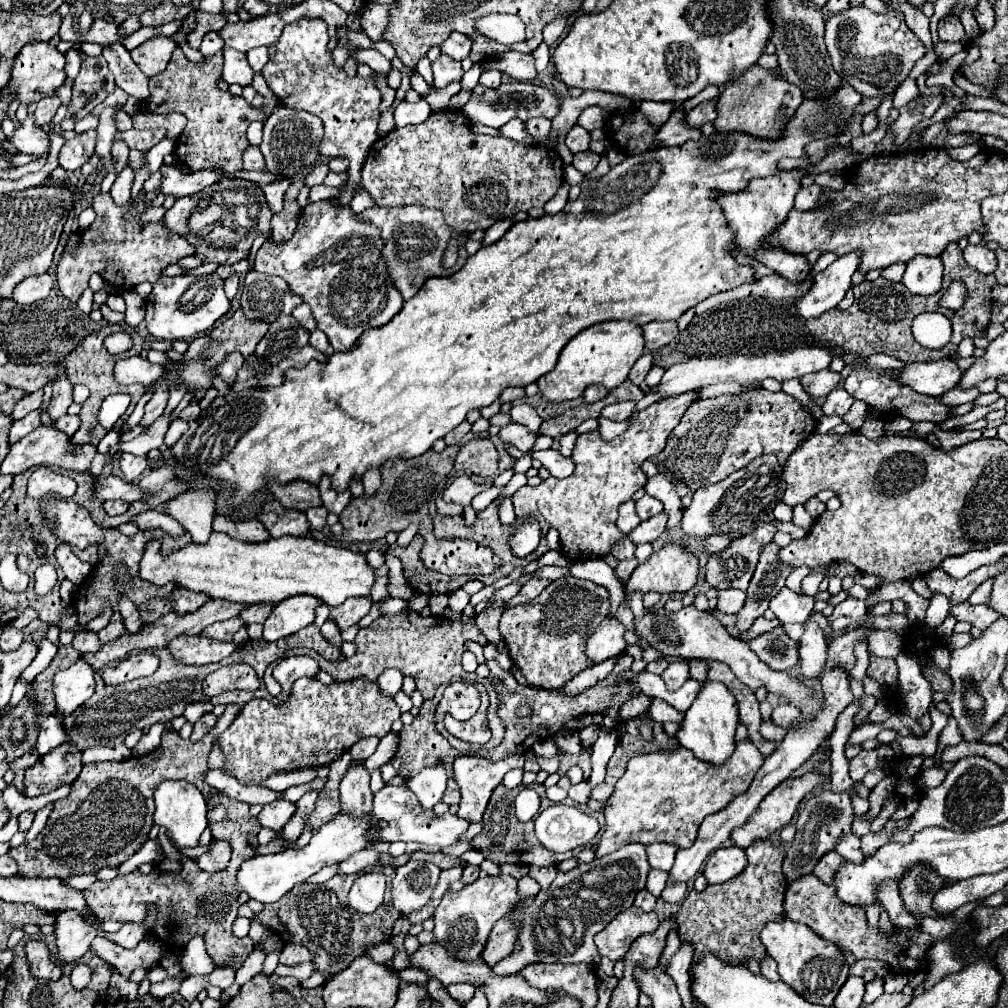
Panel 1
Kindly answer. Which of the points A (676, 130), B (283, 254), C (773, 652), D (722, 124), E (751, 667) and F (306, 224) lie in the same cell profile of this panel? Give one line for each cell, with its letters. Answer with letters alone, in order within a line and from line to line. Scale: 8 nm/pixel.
A
B F
C
D
E

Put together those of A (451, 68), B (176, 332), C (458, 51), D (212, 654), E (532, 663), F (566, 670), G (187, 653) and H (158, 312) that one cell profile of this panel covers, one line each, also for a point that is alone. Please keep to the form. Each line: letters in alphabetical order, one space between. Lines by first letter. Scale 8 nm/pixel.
A
B H
C
D G
E F

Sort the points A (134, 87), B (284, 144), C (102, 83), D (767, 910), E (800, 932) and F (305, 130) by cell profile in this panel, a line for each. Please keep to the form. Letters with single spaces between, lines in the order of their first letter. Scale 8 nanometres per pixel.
A
B F
C
D
E

